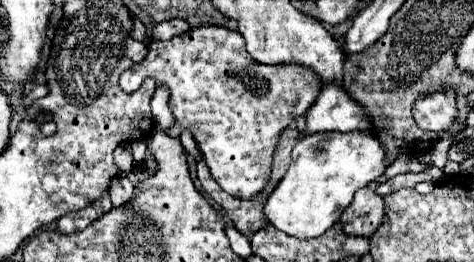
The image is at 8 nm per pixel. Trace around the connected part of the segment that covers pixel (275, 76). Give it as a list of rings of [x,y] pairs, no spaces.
[[[198,26],[164,42],[152,40],[148,44],[148,56],[120,76],[120,86],[126,92],[134,92],[146,78],[154,78],[156,86],[166,86],[170,90],[170,110],[176,116],[176,122],[166,133],[180,138],[180,134],[188,130],[196,140],[212,176],[228,194],[238,198],[252,198],[266,186],[278,136],[294,122],[296,116],[308,110],[320,90],[310,70],[298,70],[298,66],[260,64],[250,58],[238,32],[220,26]]]

